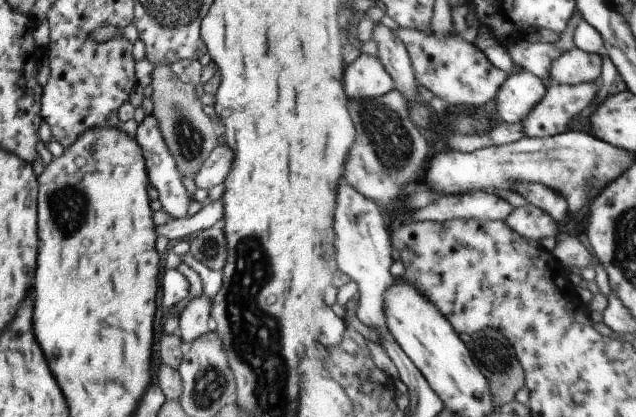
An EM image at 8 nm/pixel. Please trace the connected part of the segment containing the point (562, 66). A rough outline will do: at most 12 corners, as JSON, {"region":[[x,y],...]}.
{"region":[[575,46],[553,62],[555,84],[598,81],[602,55]]}

